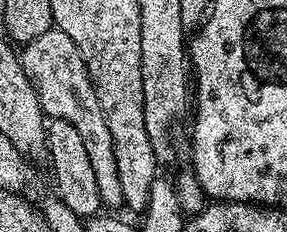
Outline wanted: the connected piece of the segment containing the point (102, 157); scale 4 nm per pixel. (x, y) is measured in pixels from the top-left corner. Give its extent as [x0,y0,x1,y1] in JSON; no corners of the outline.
[20,26,122,210]

